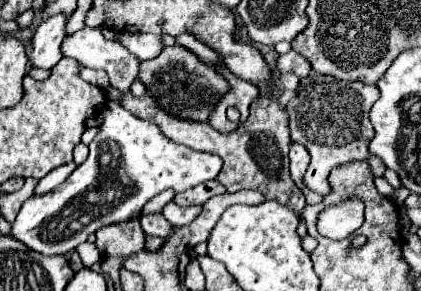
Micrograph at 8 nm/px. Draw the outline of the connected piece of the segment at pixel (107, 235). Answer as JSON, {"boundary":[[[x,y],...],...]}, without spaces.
{"boundary":[[[140,217],[134,221],[124,221],[120,225],[106,225],[96,231],[96,247],[102,255],[128,257],[144,249],[144,231],[140,227]]]}

